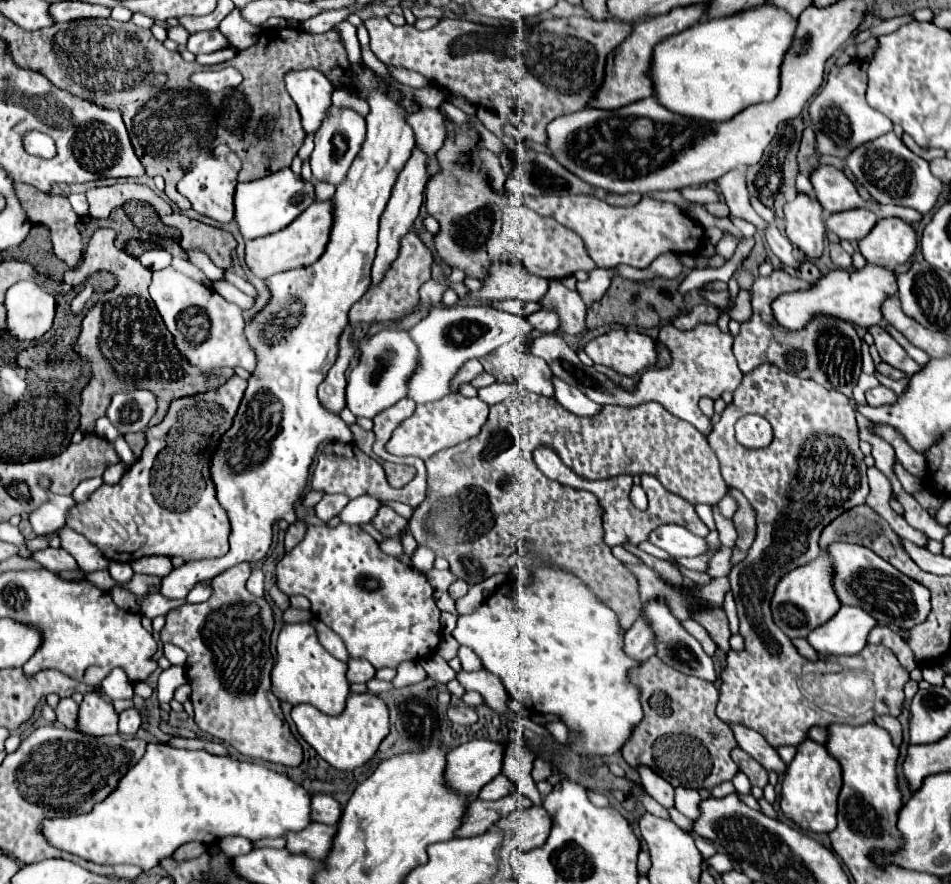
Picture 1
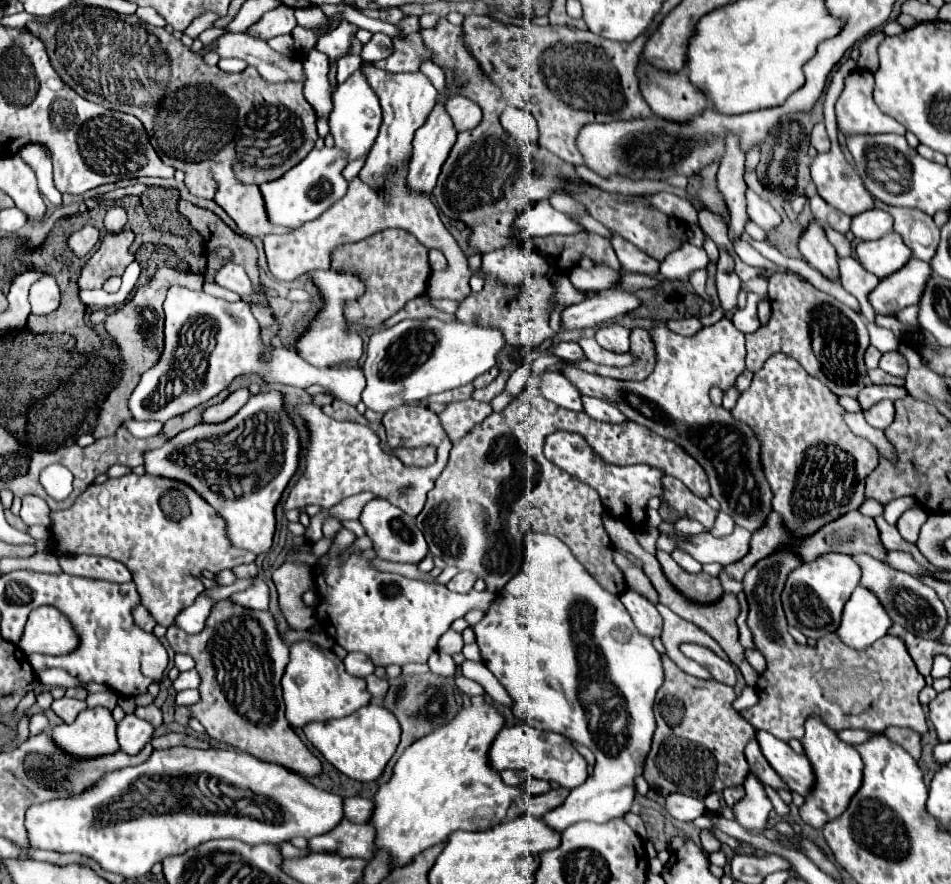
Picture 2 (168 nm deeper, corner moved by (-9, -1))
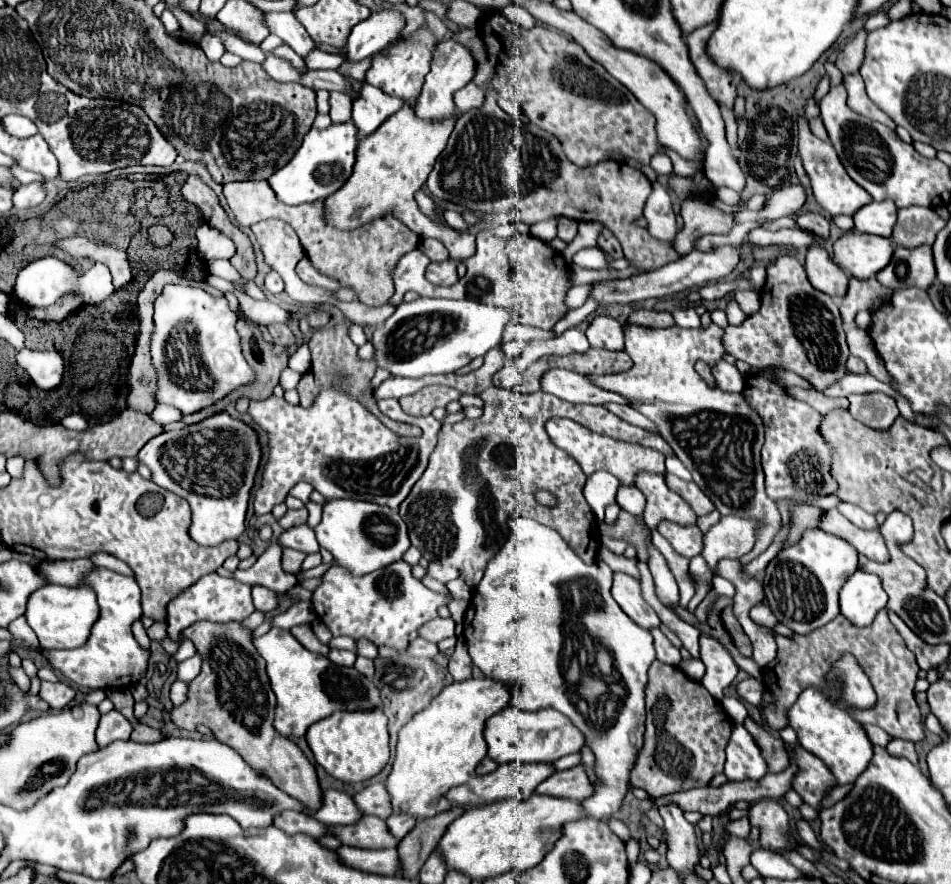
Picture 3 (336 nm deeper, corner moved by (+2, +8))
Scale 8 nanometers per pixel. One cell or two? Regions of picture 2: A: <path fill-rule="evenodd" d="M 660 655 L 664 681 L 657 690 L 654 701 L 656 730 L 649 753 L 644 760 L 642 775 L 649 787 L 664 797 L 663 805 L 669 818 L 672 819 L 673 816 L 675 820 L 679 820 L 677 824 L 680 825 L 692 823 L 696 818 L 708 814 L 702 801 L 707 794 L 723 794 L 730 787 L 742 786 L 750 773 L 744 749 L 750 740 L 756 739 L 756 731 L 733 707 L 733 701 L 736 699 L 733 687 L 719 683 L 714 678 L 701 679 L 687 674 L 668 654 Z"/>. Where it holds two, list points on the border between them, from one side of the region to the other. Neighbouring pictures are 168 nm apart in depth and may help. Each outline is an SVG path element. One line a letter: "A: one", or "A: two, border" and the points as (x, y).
A: two, border (664, 797), (668, 793), (679, 791), (701, 799)

